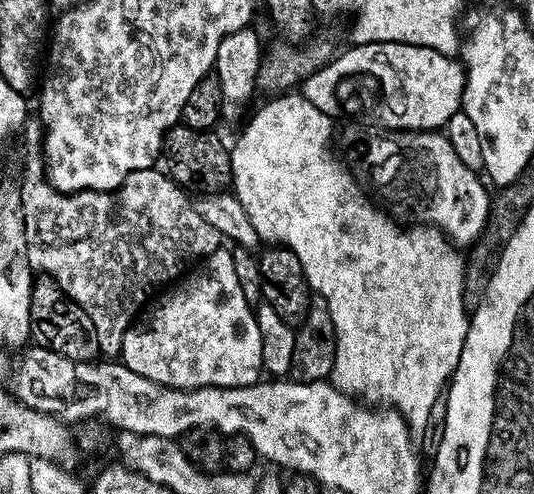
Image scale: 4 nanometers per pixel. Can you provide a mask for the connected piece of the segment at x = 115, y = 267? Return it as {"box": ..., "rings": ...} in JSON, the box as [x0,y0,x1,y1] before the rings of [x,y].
{"box":[19,118,224,358],"rings":[[[34,118],[27,119],[21,125],[21,132],[22,160],[26,163],[26,169],[22,172],[23,177],[21,176],[19,190],[20,205],[23,210],[24,238],[27,240],[28,262],[35,273],[52,277],[58,283],[58,287],[86,311],[88,318],[92,318],[92,326],[96,326],[96,338],[98,339],[98,347],[101,355],[106,358],[117,357],[122,350],[124,334],[135,323],[136,317],[139,315],[139,313],[137,314],[138,307],[149,298],[152,292],[151,289],[162,287],[162,289],[165,289],[171,282],[177,281],[195,262],[211,256],[216,249],[223,247],[224,237],[218,233],[216,226],[211,226],[208,222],[204,222],[204,218],[200,218],[200,214],[194,209],[191,199],[186,198],[187,193],[179,185],[175,184],[166,175],[165,171],[159,170],[157,167],[145,168],[139,172],[133,172],[121,186],[115,188],[112,192],[57,192],[44,175],[44,161],[42,159],[43,130],[41,123]]]}

